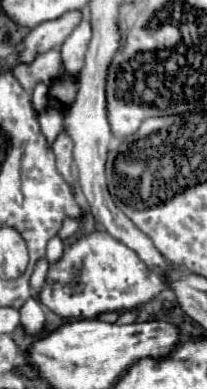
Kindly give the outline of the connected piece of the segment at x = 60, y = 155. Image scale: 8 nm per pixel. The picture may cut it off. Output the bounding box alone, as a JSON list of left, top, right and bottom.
[53,131,75,185]

